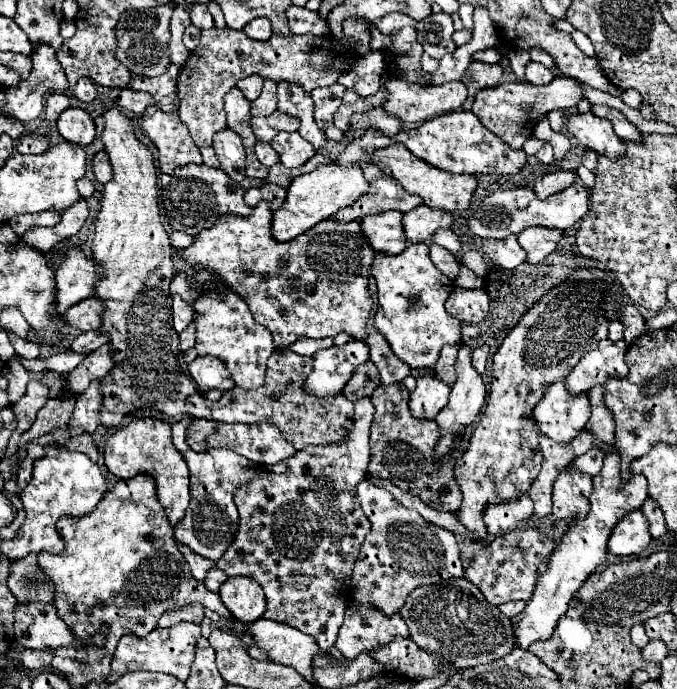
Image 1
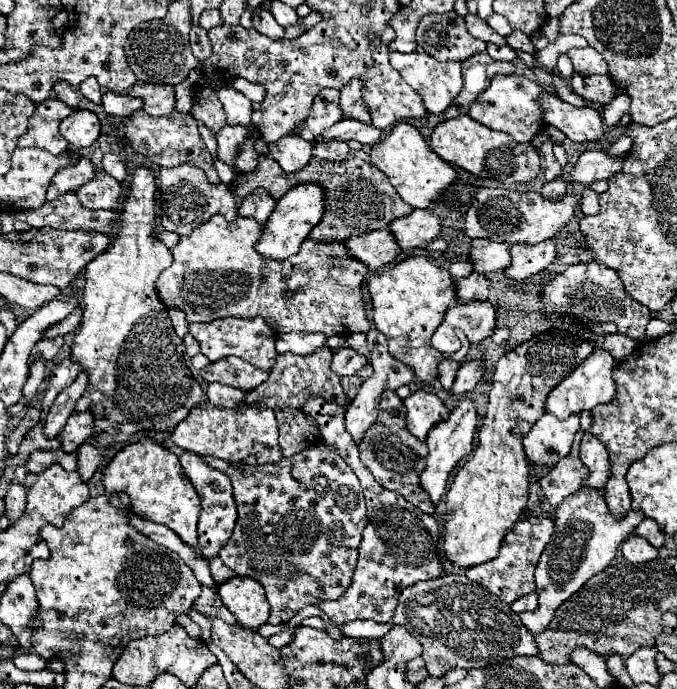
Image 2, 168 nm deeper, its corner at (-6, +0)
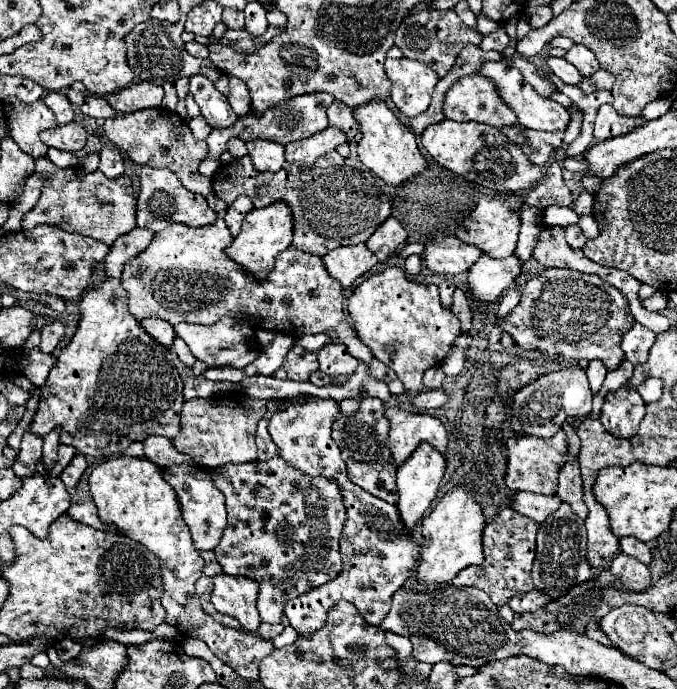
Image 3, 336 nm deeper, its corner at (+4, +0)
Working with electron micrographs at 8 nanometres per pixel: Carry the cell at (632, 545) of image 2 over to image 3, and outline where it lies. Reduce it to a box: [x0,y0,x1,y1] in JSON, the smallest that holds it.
[609,552,651,590]

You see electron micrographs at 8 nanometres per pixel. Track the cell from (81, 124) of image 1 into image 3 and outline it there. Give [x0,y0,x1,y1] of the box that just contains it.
[39,120,87,152]

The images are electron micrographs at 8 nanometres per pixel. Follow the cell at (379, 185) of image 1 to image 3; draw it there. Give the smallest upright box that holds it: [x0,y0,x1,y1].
[213,156,391,256]

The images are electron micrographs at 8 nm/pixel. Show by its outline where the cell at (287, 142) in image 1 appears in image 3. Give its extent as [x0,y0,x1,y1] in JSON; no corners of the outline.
[247,140,285,172]

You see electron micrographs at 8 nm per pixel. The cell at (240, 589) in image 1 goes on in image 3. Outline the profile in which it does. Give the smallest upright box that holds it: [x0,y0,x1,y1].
[211,574,261,632]

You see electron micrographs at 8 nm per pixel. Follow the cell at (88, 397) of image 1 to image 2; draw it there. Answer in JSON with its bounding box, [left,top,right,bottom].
[59,412,93,454]

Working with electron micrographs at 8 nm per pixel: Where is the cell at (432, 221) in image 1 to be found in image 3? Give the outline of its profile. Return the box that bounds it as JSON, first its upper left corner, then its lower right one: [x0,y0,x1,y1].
[367,216,407,262]

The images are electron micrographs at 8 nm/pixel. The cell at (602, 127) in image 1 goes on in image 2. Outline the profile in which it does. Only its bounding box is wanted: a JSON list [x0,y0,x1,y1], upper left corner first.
[539,92,605,142]

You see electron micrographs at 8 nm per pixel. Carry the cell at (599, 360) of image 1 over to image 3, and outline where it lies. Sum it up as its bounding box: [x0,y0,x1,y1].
[507,364,593,438]

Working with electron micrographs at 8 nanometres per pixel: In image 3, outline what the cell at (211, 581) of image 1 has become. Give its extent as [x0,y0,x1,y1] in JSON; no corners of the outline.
[201,552,223,576]

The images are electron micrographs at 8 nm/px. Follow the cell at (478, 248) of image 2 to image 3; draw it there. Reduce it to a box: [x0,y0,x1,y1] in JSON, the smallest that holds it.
[423,236,483,276]

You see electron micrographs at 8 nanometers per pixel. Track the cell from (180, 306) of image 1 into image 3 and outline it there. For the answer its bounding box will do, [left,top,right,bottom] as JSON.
[141,316,175,346]

